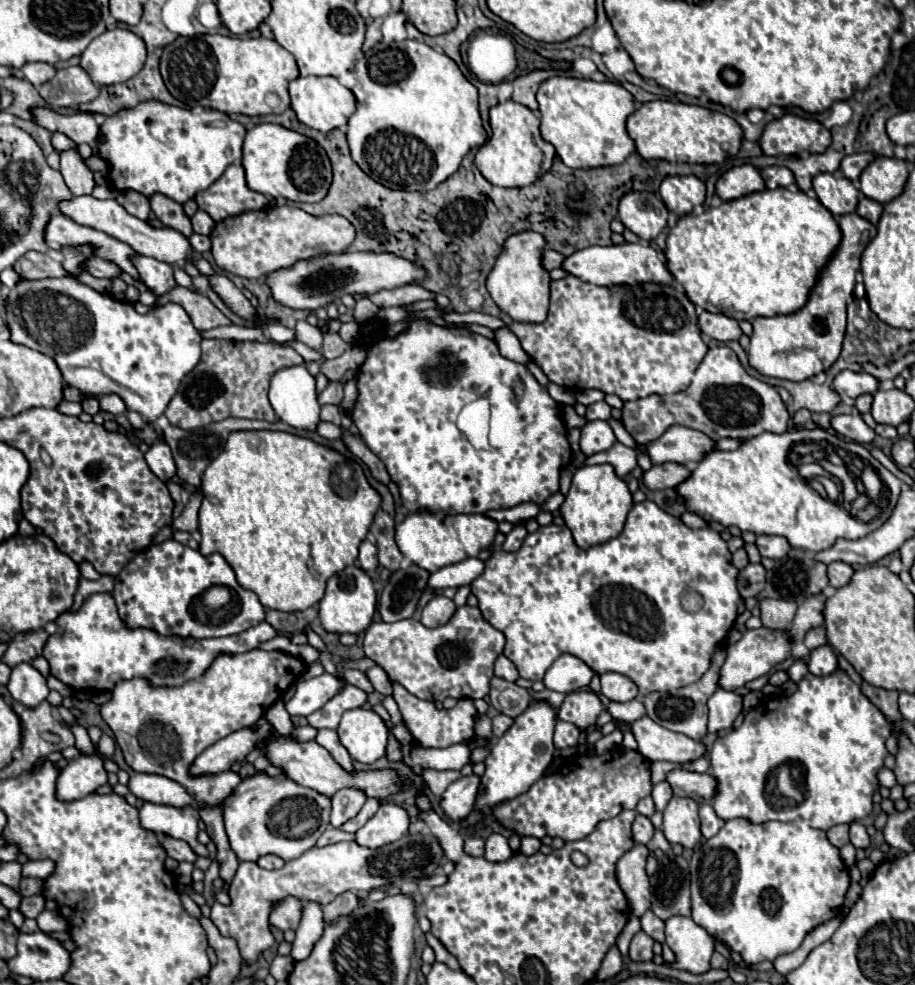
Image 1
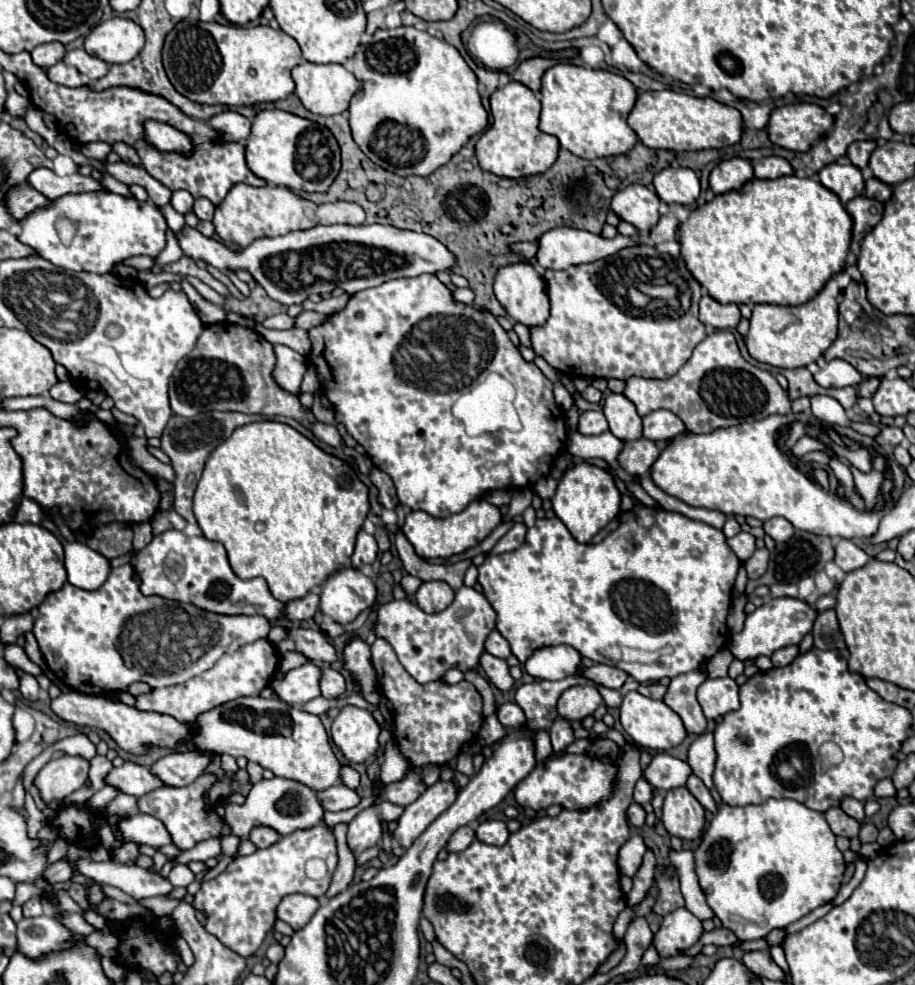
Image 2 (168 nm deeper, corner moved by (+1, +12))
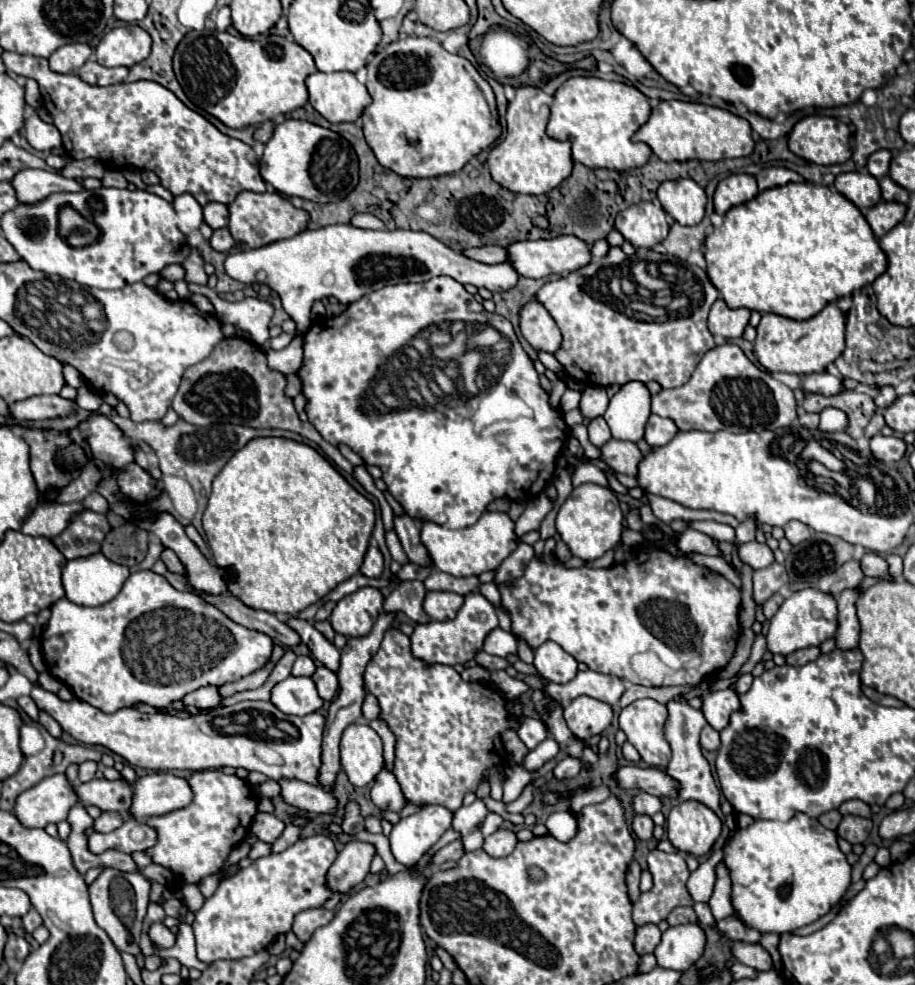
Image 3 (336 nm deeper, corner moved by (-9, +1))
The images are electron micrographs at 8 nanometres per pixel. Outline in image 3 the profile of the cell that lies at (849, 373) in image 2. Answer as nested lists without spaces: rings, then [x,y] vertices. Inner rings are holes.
[[[827,371],[803,375],[799,385],[805,393],[819,393],[819,395],[825,395],[825,397],[831,397],[831,395],[837,395],[837,393],[843,391],[843,379],[835,377]]]

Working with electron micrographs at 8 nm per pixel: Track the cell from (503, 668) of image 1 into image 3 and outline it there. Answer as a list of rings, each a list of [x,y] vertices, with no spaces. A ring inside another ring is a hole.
[[[497,627],[495,631],[491,631],[491,635],[487,635],[487,643],[483,651],[487,651],[489,655],[497,655],[497,657],[517,655],[517,639],[511,633]]]

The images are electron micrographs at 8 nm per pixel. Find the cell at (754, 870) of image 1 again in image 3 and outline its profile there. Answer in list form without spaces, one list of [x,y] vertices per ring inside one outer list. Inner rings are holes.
[[[797,813],[789,821],[753,821],[745,829],[735,829],[735,835],[723,845],[723,863],[731,877],[731,905],[735,917],[759,933],[791,933],[827,915],[841,901],[851,885],[851,865],[837,845],[835,831],[823,827],[817,819]]]

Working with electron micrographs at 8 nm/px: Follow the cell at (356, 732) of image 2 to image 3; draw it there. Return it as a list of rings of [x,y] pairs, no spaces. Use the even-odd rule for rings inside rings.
[[[353,723],[343,731],[341,767],[357,787],[371,783],[383,769],[381,737],[367,723]]]

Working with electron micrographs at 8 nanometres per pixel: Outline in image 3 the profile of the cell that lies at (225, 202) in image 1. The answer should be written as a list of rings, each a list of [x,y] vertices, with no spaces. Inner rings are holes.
[[[3,51],[1,59],[13,75],[31,77],[39,83],[43,107],[51,113],[53,125],[57,125],[71,159],[93,157],[115,169],[151,169],[173,195],[189,193],[201,205],[211,201],[229,205],[241,191],[267,191],[259,175],[259,157],[255,151],[247,143],[223,135],[203,115],[185,107],[159,83],[139,81],[91,87],[77,75],[51,71],[47,59],[15,55],[11,51]]]

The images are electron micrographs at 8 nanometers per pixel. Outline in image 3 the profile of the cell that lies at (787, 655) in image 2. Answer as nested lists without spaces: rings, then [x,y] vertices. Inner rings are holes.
[[[807,647],[803,651],[795,651],[795,655],[787,655],[785,661],[787,665],[805,665],[805,663],[815,661],[819,655],[821,655],[819,647]]]

